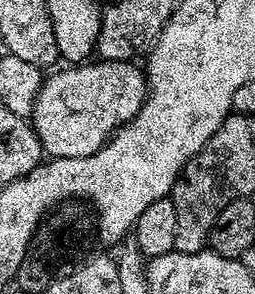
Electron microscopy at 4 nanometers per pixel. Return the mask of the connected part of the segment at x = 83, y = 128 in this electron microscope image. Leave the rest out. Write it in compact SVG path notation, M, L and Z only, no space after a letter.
M90 60L43 77L28 119L50 158L92 156L125 122L131 122L146 99L146 75L141 65Z

